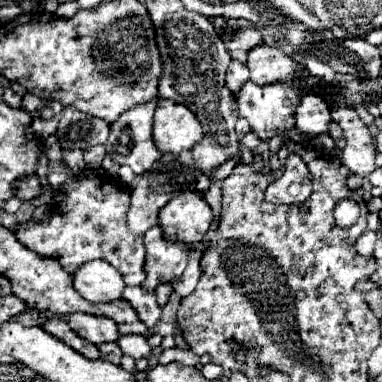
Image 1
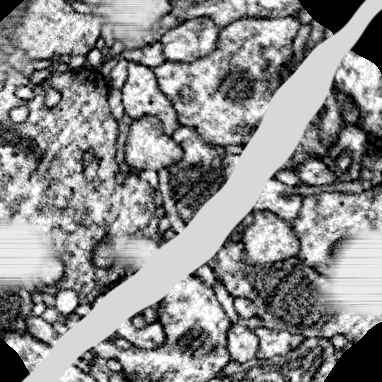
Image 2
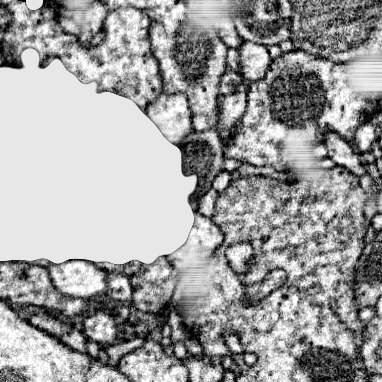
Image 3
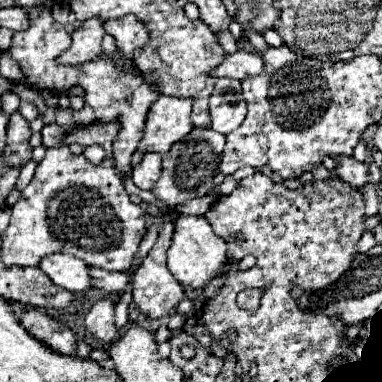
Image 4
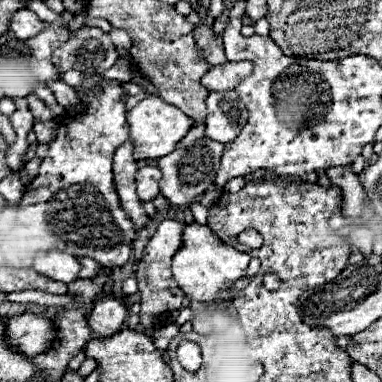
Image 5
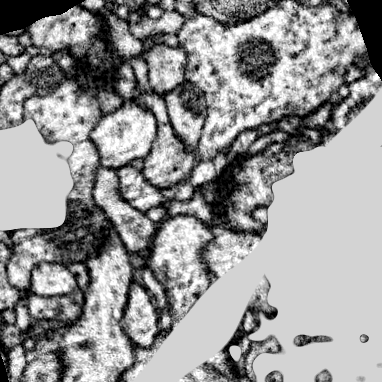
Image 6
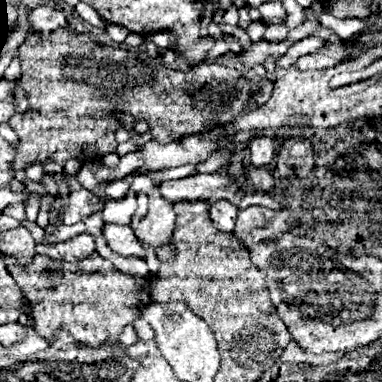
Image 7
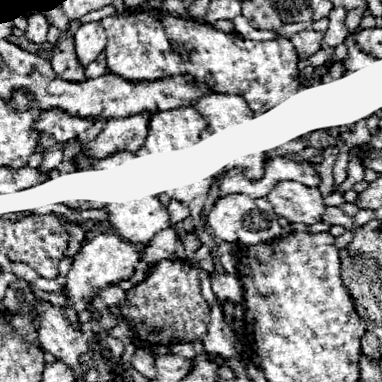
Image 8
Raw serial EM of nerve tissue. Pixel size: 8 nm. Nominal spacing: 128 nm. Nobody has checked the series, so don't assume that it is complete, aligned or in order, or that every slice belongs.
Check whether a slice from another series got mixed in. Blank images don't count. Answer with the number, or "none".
7

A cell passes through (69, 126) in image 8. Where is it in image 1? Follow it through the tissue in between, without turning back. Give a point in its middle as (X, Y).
(97, 330)

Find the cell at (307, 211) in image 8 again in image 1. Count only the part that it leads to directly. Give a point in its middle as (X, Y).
(268, 65)

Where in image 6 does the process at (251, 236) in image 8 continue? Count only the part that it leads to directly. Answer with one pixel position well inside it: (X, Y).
(186, 108)

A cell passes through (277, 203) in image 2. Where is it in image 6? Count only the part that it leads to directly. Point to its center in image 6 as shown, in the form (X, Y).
(141, 195)

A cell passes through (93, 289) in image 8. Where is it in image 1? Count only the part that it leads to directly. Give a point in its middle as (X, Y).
(186, 220)

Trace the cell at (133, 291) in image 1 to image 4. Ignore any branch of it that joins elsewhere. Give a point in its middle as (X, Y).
(112, 282)

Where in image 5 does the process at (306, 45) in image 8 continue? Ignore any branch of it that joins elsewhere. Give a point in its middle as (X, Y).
(39, 7)

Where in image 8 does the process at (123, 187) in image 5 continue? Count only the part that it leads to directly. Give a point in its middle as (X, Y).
(114, 136)

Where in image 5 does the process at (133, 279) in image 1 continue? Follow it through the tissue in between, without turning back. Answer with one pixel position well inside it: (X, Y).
(73, 206)

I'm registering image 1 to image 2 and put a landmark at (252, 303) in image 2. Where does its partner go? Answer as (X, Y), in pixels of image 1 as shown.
(224, 85)

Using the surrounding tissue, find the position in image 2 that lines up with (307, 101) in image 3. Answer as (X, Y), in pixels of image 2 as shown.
(181, 349)

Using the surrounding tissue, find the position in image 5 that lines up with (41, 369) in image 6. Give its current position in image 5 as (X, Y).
(7, 338)

